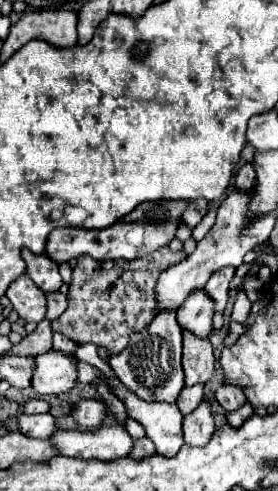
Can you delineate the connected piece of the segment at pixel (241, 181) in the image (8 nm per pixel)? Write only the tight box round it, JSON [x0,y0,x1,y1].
[235,164,255,190]

